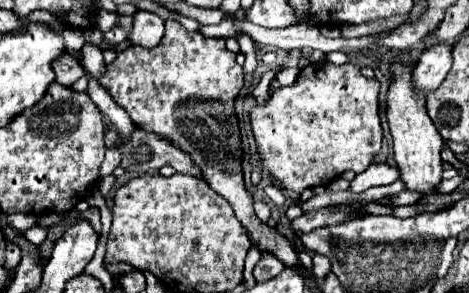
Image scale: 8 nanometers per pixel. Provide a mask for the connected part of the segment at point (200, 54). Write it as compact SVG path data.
M168 18L166 20L166 34L160 40L156 48L138 48L130 46L126 50L116 52L116 60L106 64L106 72L98 78L100 86L108 90L112 100L122 106L132 122L138 128L146 128L150 132L156 132L164 140L172 142L176 148L186 152L192 162L202 170L202 180L210 184L220 196L230 200L238 220L248 232L248 238L260 252L274 254L284 266L294 268L298 266L298 252L286 240L276 228L270 228L268 224L260 222L260 218L254 214L254 198L246 190L244 174L242 174L242 142L240 142L240 126L234 112L234 100L240 94L244 86L244 70L236 64L236 54L232 54L226 48L224 38L208 38L200 32L188 32L180 22Z

